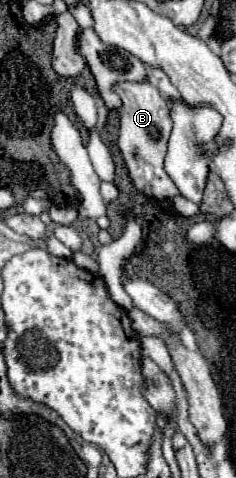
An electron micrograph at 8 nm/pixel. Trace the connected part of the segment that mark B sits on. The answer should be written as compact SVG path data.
M122 82L122 84L116 84L114 90L122 98L118 148L126 162L132 184L136 186L138 192L156 200L180 196L176 184L170 180L170 176L164 170L166 144L168 144L170 128L172 128L166 100L160 96L158 88L152 86L150 82Z

